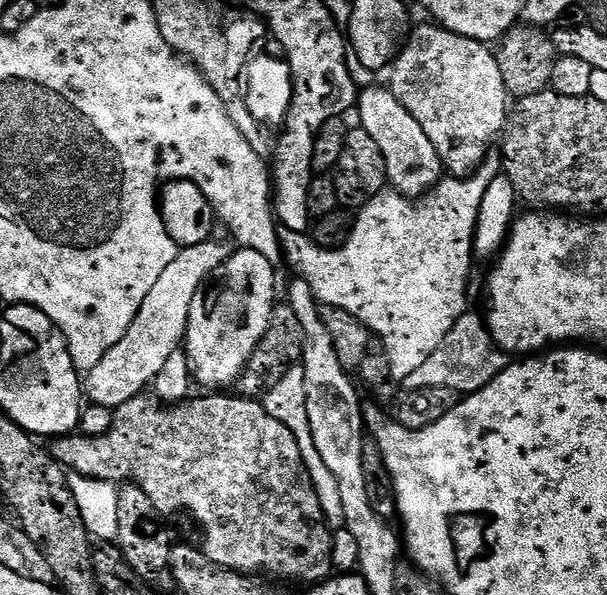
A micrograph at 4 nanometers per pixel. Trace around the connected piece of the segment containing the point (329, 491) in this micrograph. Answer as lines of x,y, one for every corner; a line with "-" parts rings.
303,365
292,366
290,372
286,372
286,376
282,376
282,380
278,380
278,384
274,384
274,388
270,388
267,394
263,395
262,401
266,412
270,412
270,416
274,416
274,420
282,420
282,424
286,424
286,428
290,428
290,432
294,432
294,440
298,440
298,448
302,452
304,468
310,472
310,480
318,492
324,521
332,528
343,527
344,513
342,512
342,496
338,492
338,480
334,480
330,468
326,468
322,455
319,454
318,448
314,448
314,436
310,432
310,416
306,416
306,376

